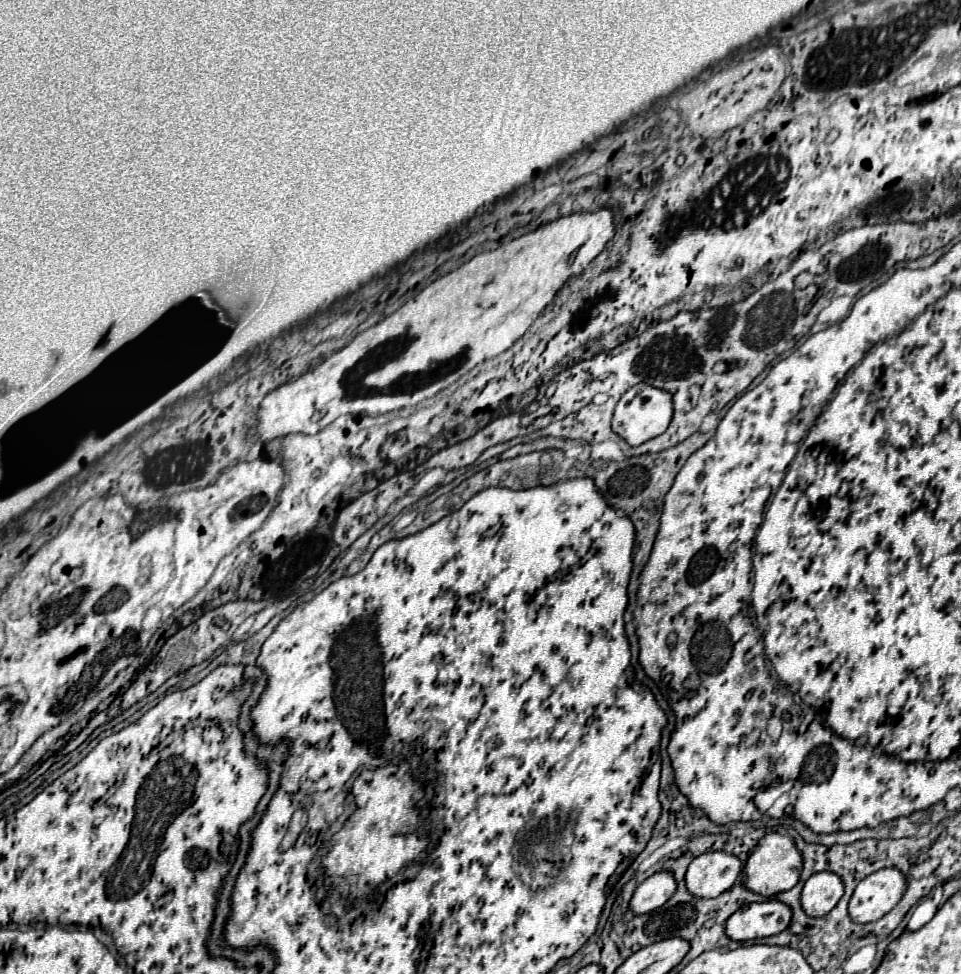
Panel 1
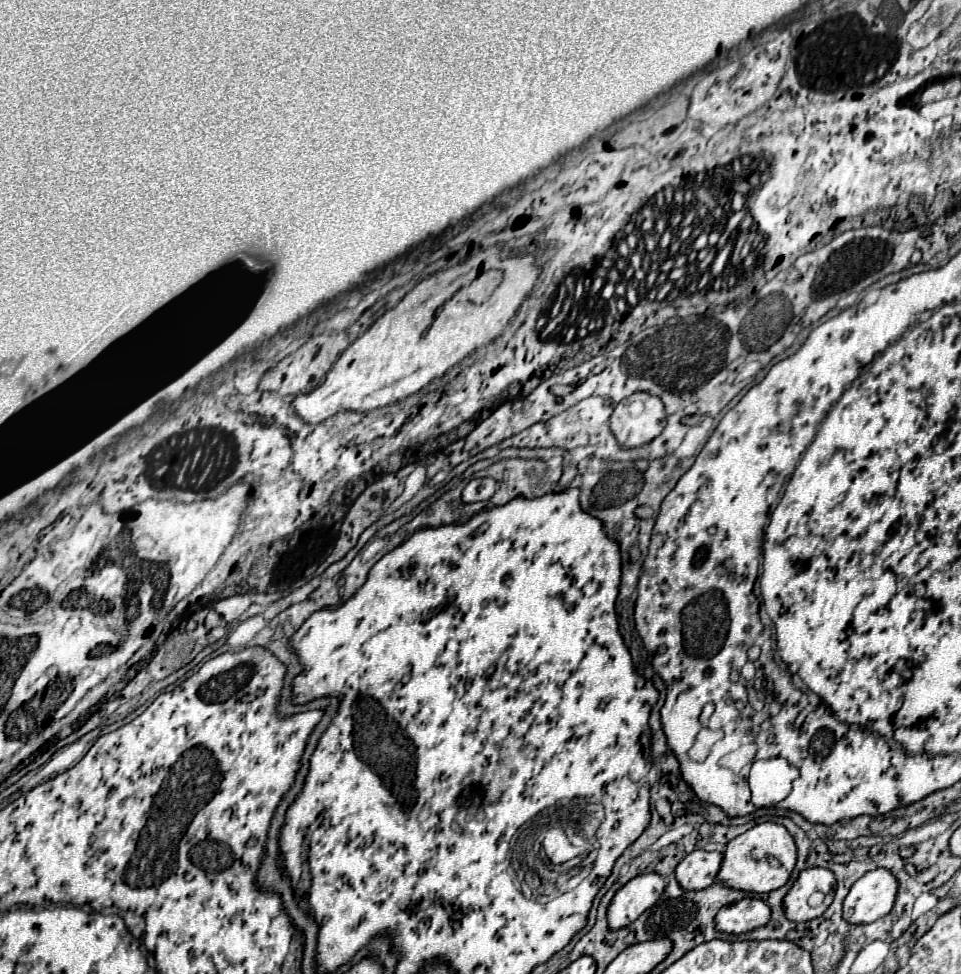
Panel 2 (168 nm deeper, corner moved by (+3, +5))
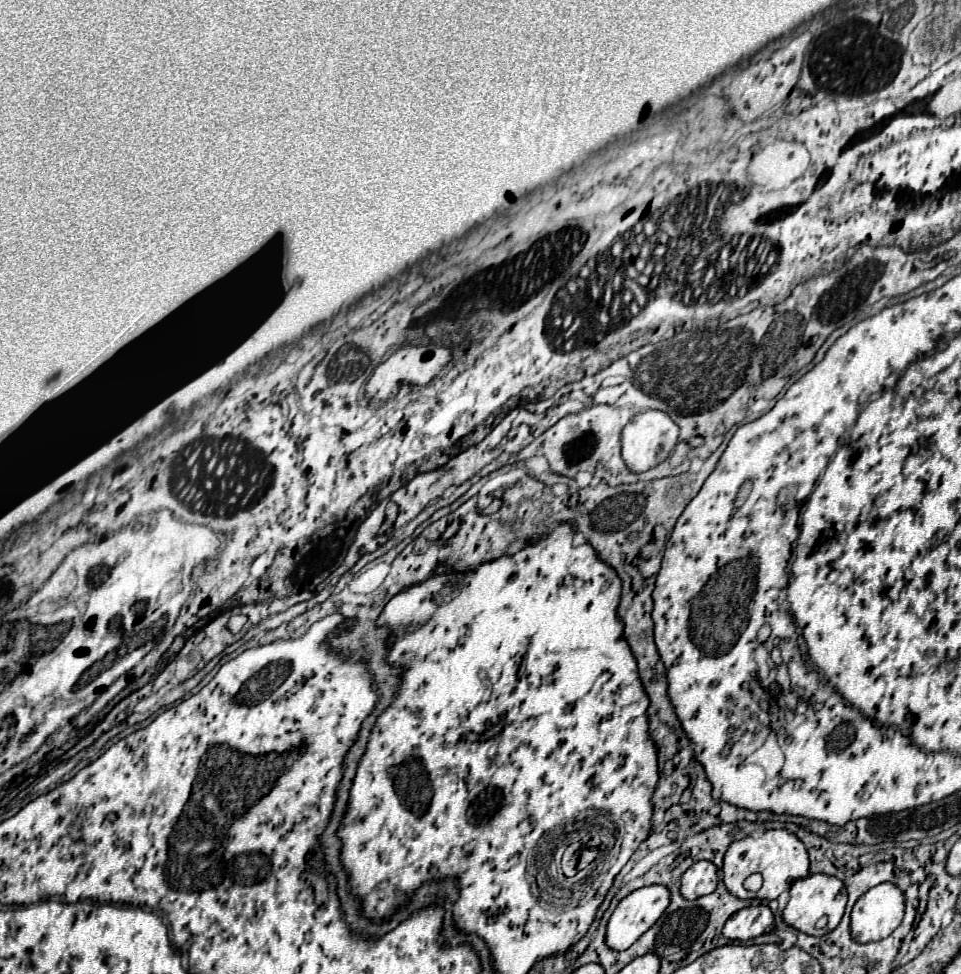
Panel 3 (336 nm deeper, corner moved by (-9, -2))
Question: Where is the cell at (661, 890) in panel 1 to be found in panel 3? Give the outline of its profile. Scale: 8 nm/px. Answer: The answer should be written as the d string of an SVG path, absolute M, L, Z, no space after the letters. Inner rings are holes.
M649 885L629 893L613 911L607 923L607 945L615 951L631 947L669 905L665 885Z

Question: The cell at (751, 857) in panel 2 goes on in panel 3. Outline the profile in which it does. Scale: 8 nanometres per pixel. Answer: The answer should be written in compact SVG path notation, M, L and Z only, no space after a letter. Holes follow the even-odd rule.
M771 829L761 835L749 835L741 841L735 841L723 859L723 883L739 899L777 899L783 891L789 891L791 885L809 875L809 855L801 839L785 829ZM753 873L763 877L763 887L753 893L743 887L745 879Z

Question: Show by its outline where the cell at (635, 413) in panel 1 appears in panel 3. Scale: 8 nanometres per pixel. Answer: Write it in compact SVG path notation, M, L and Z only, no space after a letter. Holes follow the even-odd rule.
M647 409L643 413L637 413L623 429L621 435L621 447L623 447L623 461L629 465L629 469L633 469L635 473L647 471L655 465L659 465L669 453L671 449L677 445L677 437L679 437L679 427L677 423L663 411L657 409Z

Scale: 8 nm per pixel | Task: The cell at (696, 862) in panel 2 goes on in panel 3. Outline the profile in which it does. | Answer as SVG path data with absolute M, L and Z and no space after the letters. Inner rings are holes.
M711 861L693 863L681 877L681 895L685 899L699 899L717 889L719 869Z

